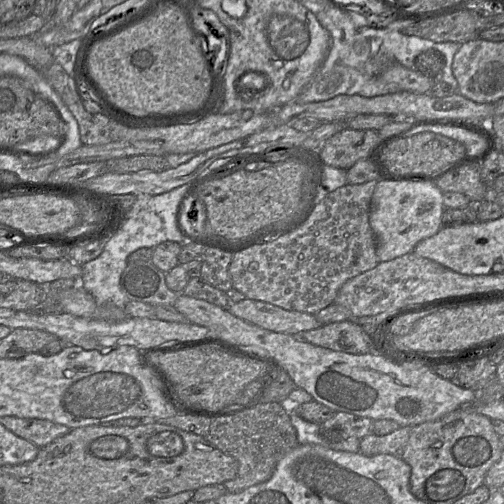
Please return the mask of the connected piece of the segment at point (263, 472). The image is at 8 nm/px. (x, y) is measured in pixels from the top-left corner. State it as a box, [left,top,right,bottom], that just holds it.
[206,402,299,493]

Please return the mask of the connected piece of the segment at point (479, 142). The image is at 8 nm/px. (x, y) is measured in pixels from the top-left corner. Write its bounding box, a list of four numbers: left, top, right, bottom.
[404,125,491,161]

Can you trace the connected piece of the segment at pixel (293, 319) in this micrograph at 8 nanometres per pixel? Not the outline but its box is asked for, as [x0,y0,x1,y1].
[227,299,322,336]

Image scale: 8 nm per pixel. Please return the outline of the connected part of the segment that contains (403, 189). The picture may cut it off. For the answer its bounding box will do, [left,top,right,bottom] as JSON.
[369,180,444,262]

